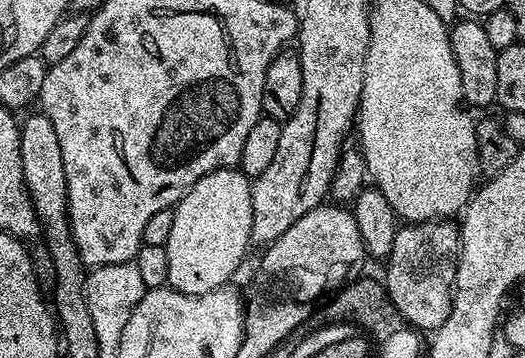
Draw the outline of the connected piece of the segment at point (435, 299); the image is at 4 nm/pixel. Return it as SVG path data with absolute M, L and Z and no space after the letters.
M449 220L405 224L397 231L395 244L384 263L384 266L386 265L385 275L383 275L385 291L389 293L389 298L395 304L397 311L422 332L435 332L438 330L443 324L443 320L447 320L447 316L451 312L454 292L453 281L457 275L457 254L455 251L458 246L458 227Z

